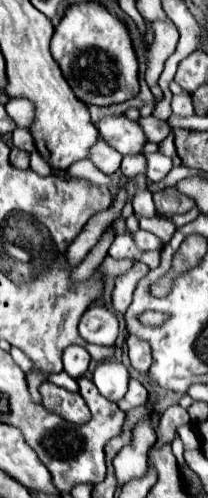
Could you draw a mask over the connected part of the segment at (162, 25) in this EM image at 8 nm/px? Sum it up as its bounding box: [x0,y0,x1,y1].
[146,19,178,87]

